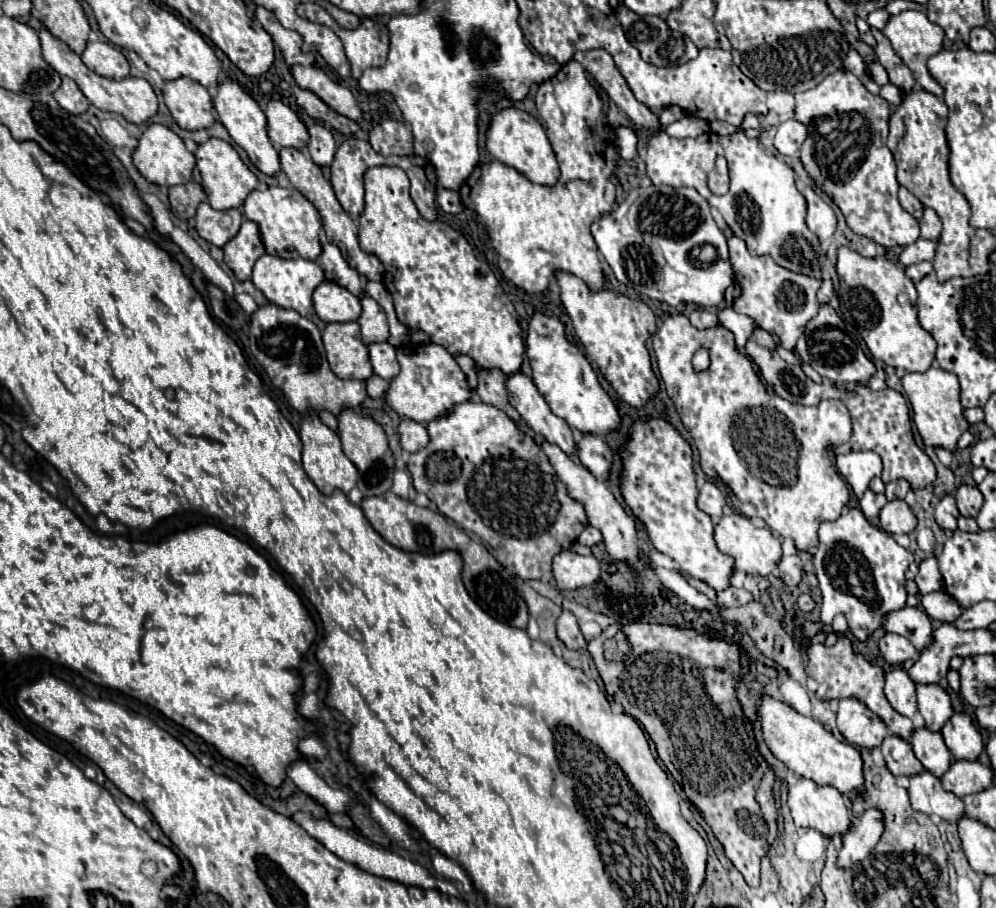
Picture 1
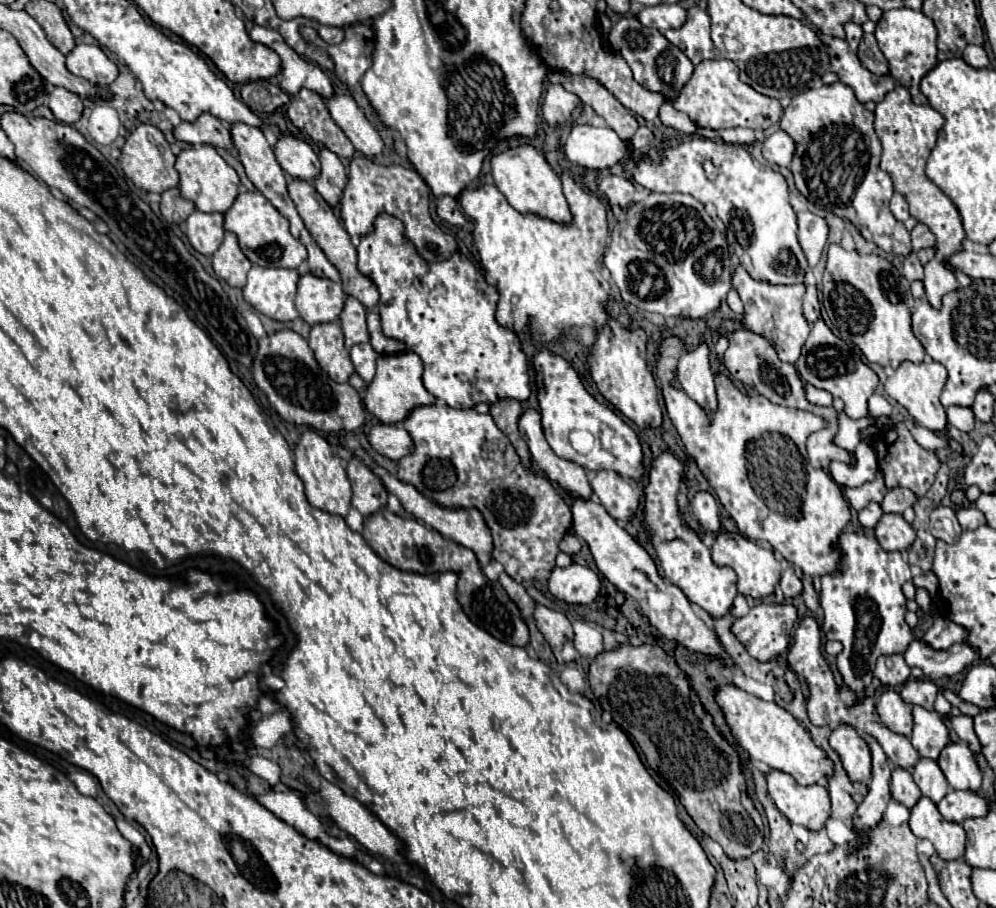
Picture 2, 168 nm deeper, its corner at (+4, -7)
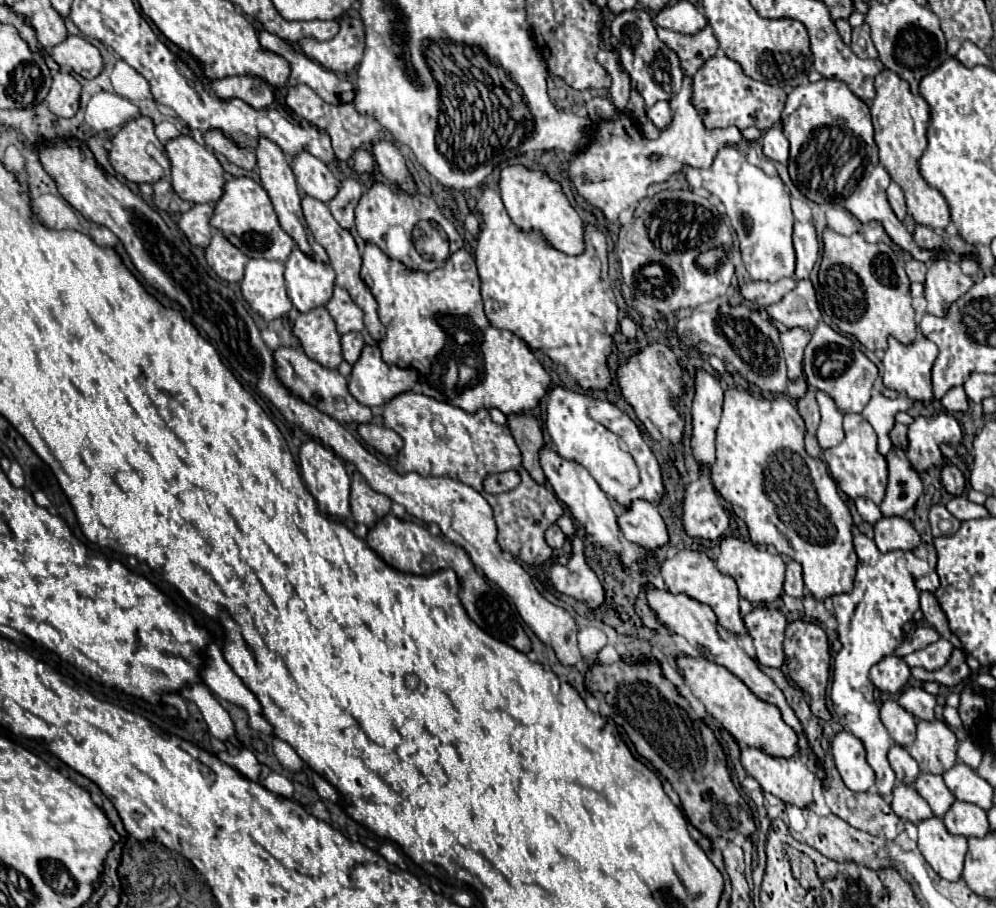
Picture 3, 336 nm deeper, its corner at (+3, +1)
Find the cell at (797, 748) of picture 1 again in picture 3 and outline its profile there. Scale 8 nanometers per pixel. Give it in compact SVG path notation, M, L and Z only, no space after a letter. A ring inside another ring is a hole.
M679 655L677 667L679 667L679 675L683 677L691 693L705 705L709 715L715 717L733 735L733 739L739 745L745 743L749 747L759 747L771 753L773 757L791 757L797 753L797 735L781 719L779 709L771 703L757 699L749 691L749 687L741 679L737 679L731 671L703 657L689 657L689 655Z

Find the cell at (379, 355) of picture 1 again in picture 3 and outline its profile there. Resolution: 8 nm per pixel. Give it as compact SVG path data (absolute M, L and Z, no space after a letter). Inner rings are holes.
M345 333L341 337L341 351L343 351L343 359L353 365L359 359L359 353L363 349L365 341L361 337L361 333Z

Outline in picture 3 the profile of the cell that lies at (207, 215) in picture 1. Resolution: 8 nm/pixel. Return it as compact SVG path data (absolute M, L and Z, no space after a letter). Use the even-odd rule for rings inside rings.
M199 203L193 205L187 213L179 217L179 229L185 233L191 245L197 247L207 247L211 241L211 225L209 219L213 215L213 205L211 203Z

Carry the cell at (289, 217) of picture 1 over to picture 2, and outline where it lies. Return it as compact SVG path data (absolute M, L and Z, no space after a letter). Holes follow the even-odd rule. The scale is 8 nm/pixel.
M242 191L234 205L224 215L224 227L238 235L244 255L260 267L290 267L298 269L308 253L306 247L290 233L290 223L278 209L258 191Z

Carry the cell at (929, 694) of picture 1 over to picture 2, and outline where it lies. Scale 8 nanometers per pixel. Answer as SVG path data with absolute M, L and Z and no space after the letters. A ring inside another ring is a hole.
M914 705L912 713L914 713L912 745L918 749L922 757L938 759L942 747L950 741L948 727L934 709L930 711L930 709L922 709L920 705Z

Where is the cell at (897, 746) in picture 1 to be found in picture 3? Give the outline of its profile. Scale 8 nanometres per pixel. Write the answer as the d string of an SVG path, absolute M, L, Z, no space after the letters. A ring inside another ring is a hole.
M899 785L893 791L891 809L899 819L911 821L915 825L919 825L919 821L925 821L927 817L933 815L927 801L911 785Z

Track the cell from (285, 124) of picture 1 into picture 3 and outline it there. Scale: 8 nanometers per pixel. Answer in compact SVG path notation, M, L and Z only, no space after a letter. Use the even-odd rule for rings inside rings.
M303 151L291 159L291 165L297 183L305 195L329 203L339 191L339 179L335 179L331 169L317 157Z

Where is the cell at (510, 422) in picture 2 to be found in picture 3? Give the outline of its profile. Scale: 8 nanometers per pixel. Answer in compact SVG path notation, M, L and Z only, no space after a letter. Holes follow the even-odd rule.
M519 413L519 415L509 415L509 429L517 441L517 447L521 449L523 455L523 467L529 471L529 475L539 483L545 485L547 479L543 475L543 469L539 465L539 449L543 449L545 439L541 433L539 423L531 413Z

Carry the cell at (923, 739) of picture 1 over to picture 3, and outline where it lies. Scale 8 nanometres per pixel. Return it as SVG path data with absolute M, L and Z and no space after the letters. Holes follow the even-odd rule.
M919 775L915 789L919 789L919 795L931 805L935 817L943 817L943 813L947 813L947 809L951 809L951 805L955 803L955 797L951 797L951 791L943 783L941 775Z

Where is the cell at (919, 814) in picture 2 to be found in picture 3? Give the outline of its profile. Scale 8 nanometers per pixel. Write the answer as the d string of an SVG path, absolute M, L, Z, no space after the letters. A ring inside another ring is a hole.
M931 817L919 823L919 851L939 877L947 881L961 879L967 839L947 833L941 819Z

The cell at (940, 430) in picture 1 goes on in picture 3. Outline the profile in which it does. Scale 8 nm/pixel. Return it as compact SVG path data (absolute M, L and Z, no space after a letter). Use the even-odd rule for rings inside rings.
M919 335L913 343L903 345L897 339L889 337L889 347L883 355L883 383L885 387L897 391L897 393L905 393L915 401L921 403L929 403L933 399L931 395L931 367L935 363L937 357L937 345L927 341L923 335Z

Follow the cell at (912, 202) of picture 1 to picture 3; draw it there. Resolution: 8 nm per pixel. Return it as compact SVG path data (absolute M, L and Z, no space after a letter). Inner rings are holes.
M891 183L887 187L887 199L889 199L889 205L891 205L893 213L897 215L897 219L903 221L905 215L907 215L907 211L905 211L905 197L903 197L903 191L901 191L901 187L897 183Z

